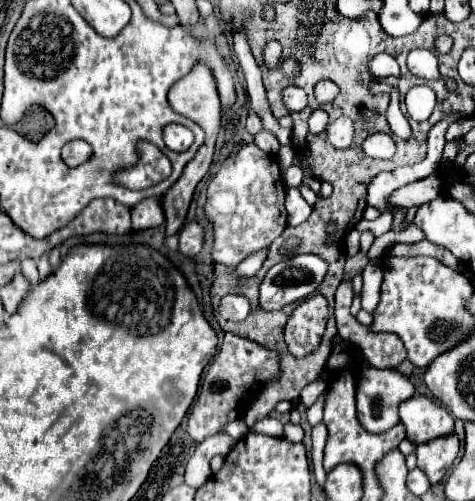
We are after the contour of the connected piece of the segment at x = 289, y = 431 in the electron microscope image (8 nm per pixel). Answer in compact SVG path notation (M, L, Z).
M288 423L288 425L284 425L284 437L292 443L300 443L304 439L304 429L300 425Z

